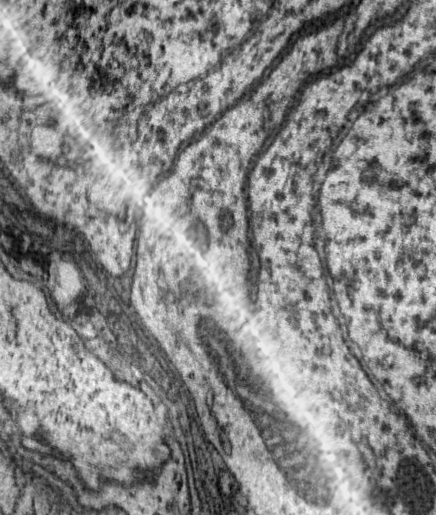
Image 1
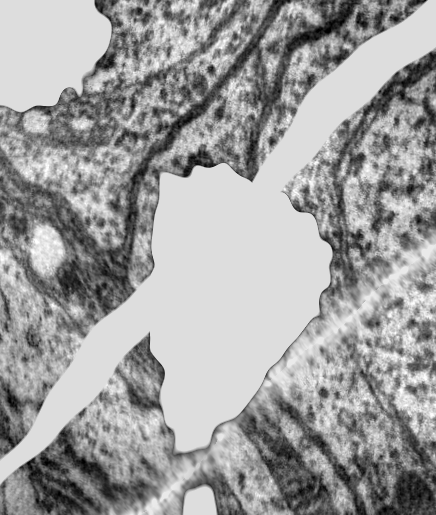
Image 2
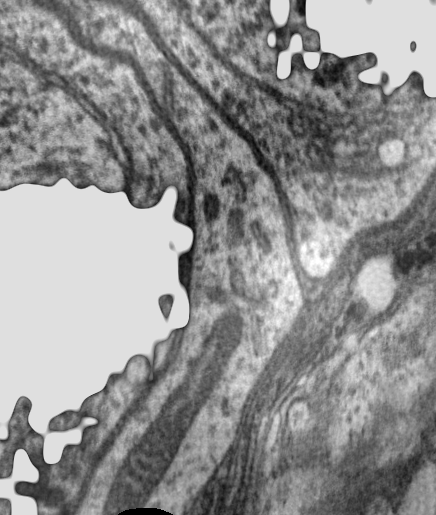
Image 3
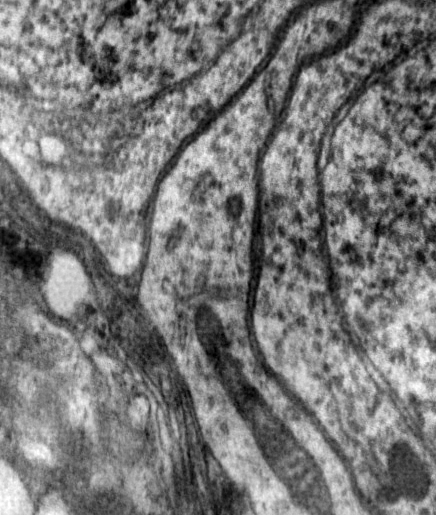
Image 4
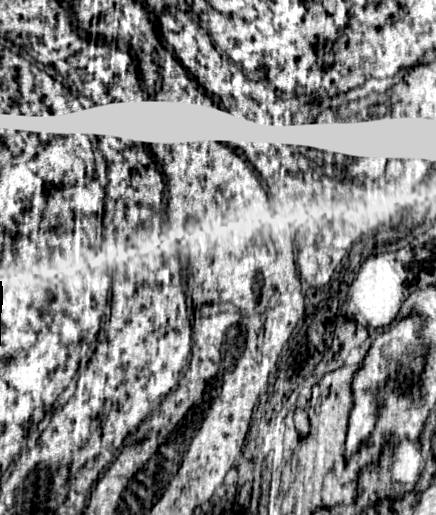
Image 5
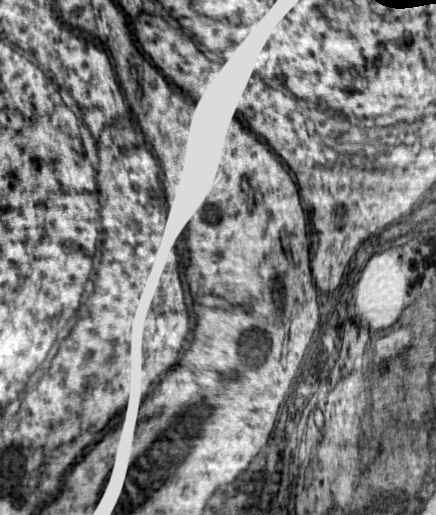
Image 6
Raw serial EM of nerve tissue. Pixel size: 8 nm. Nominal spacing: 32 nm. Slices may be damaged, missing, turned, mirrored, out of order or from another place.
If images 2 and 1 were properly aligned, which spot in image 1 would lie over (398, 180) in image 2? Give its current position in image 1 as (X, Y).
(381, 174)

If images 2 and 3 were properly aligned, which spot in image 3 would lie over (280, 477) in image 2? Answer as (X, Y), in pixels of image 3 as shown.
(171, 449)

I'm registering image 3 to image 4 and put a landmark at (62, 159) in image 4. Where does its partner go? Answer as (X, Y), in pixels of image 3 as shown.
(380, 161)

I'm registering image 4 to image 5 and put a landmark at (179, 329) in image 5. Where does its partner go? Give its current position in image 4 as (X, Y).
(263, 310)

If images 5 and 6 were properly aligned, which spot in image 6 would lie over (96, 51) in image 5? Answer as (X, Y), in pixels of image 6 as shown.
(75, 44)

